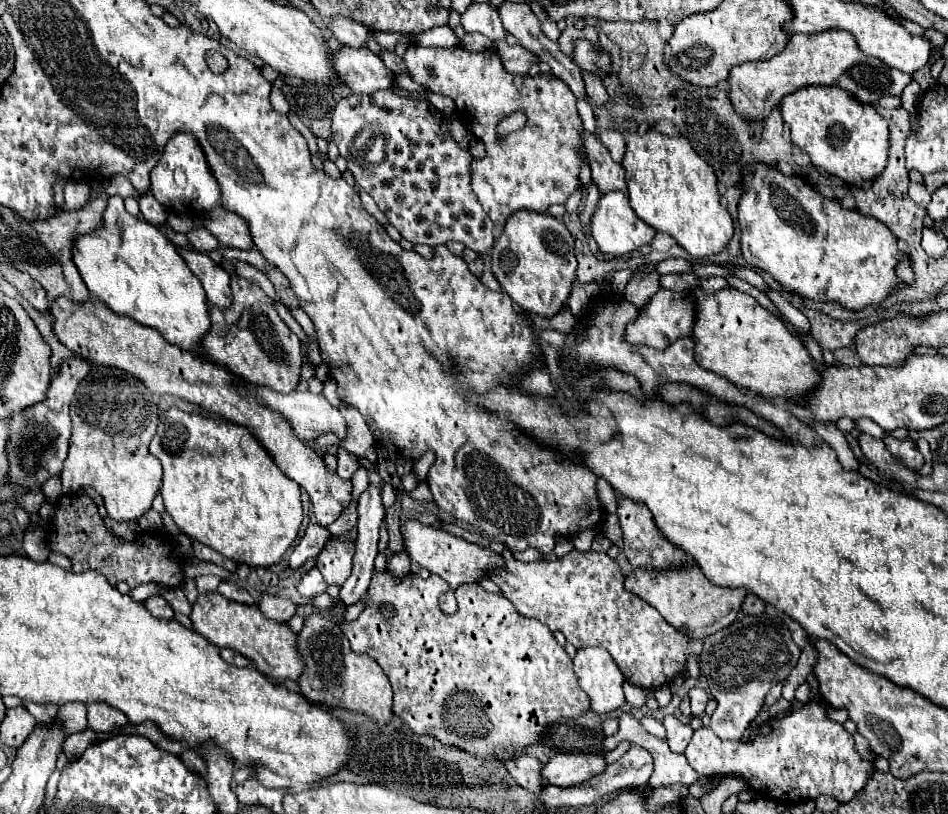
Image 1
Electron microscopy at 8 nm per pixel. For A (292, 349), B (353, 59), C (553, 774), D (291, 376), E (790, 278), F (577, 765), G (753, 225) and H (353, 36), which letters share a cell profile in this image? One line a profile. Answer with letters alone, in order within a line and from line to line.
A D
B
C F
E G
H

